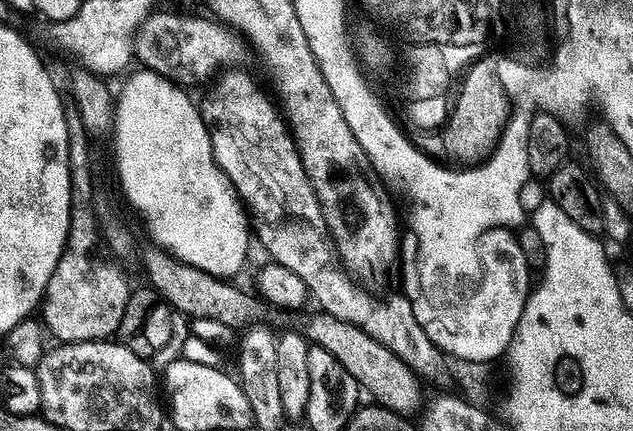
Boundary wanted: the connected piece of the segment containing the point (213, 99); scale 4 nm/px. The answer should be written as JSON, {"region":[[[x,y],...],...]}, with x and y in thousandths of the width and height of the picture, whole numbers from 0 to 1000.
{"region":[[[385,162],[359,165],[360,186],[351,174],[333,197],[329,225],[314,234],[316,269],[329,290],[335,309],[335,355],[341,381],[357,404],[357,413],[373,439],[390,499],[395,503],[401,548],[411,555],[411,566],[425,585],[434,610],[452,617],[463,636],[471,636],[477,654],[483,654],[487,684],[496,698],[499,715],[507,724],[524,731],[543,749],[558,752],[569,761],[585,784],[594,787],[607,805],[613,805],[622,824],[635,831],[635,817],[641,803],[654,794],[657,766],[667,768],[667,756],[654,738],[654,719],[638,682],[629,682],[611,705],[607,696],[592,696],[583,671],[566,664],[543,629],[536,601],[528,599],[528,575],[521,564],[521,541],[512,527],[512,497],[506,490],[506,462],[499,457],[499,443],[487,418],[483,394],[474,374],[474,355],[468,341],[468,327],[461,323],[452,299],[450,281],[438,248],[423,251],[431,234],[422,220],[411,216],[411,204],[390,176]]]}

